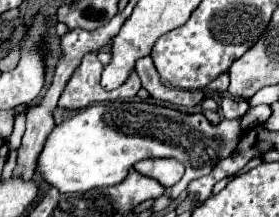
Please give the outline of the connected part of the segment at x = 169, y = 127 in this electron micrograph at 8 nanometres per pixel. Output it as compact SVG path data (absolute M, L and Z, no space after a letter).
M114 101L114 103L102 103L102 107L100 107L100 105L86 107L86 109L78 111L76 117L70 117L70 119L62 121L60 125L54 125L54 129L48 133L48 137L46 137L46 141L44 141L44 147L42 147L42 151L40 151L38 159L36 159L36 171L34 171L34 173L38 173L38 177L40 177L42 181L46 181L48 185L56 187L60 193L86 193L86 191L90 191L90 189L102 189L102 187L110 187L110 185L120 183L120 181L128 175L128 171L132 169L132 165L138 163L138 161L142 161L142 159L150 159L150 157L176 157L180 163L184 163L184 167L186 167L186 171L188 171L188 183L190 183L190 181L196 179L196 177L208 175L208 173L212 171L212 167L214 167L220 159L226 159L230 153L234 153L234 149L236 149L240 137L242 137L242 131L240 131L240 119L234 119L234 121L224 119L220 125L214 127L214 125L210 125L210 123L206 121L206 117L204 117L202 113L186 115L186 113L176 111L176 109L160 107L160 105L152 105L152 103L144 103L144 101L126 101L126 103Z

